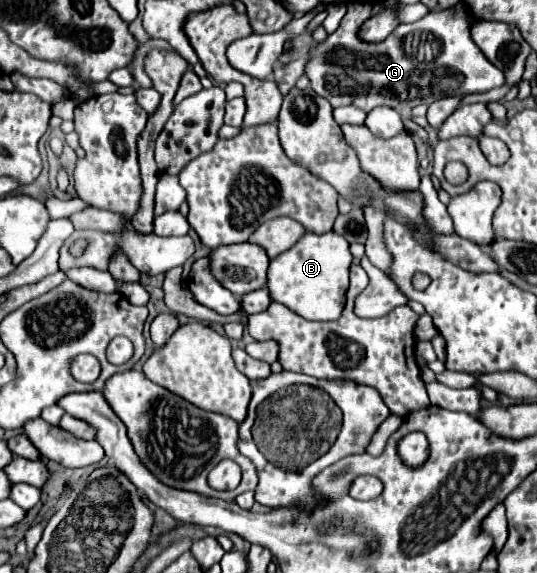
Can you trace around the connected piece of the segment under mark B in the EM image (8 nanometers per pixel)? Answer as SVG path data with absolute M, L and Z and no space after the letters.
M333 230L321 236L305 232L293 248L271 260L271 266L267 270L267 290L271 294L271 300L289 306L289 310L301 318L313 322L331 322L337 320L345 308L349 266L349 242L341 234Z

